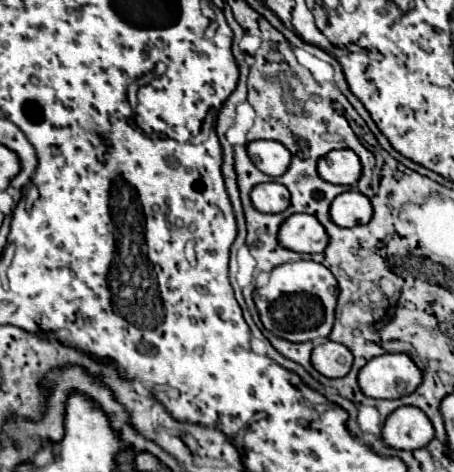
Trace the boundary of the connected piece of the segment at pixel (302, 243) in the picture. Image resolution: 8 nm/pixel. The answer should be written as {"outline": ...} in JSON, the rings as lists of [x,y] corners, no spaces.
{"outline":[[[292,214],[280,226],[280,246],[298,254],[316,254],[328,246],[328,234],[310,214]]]}

